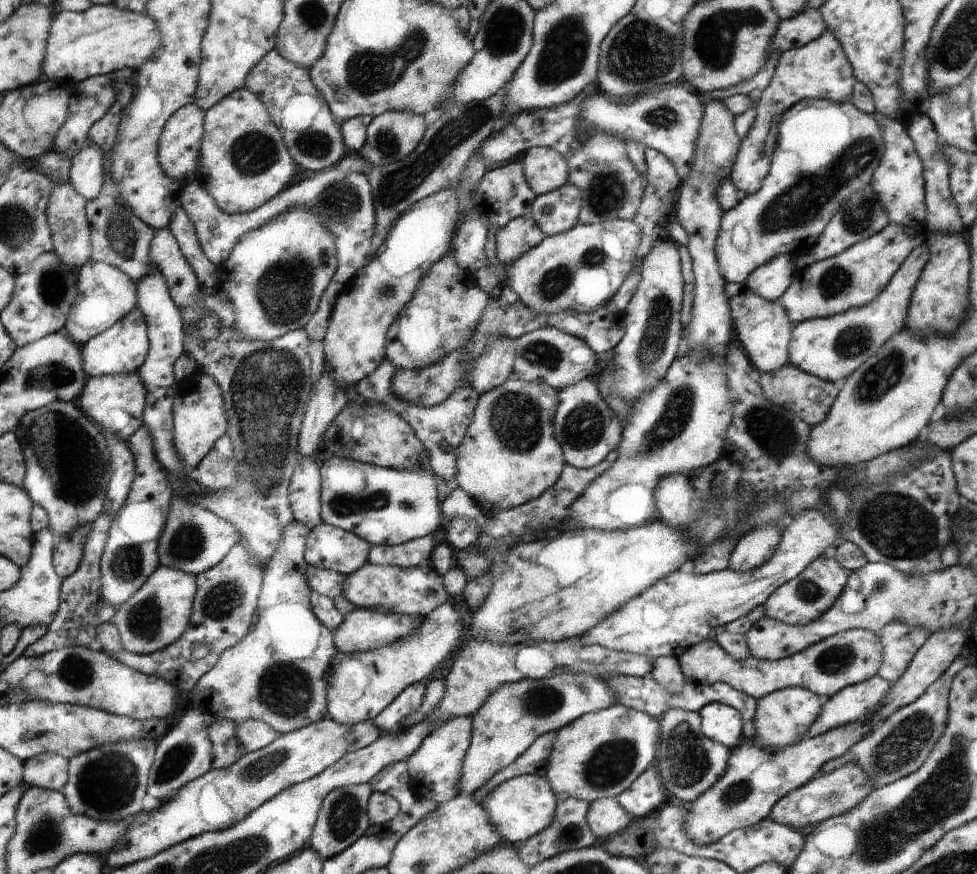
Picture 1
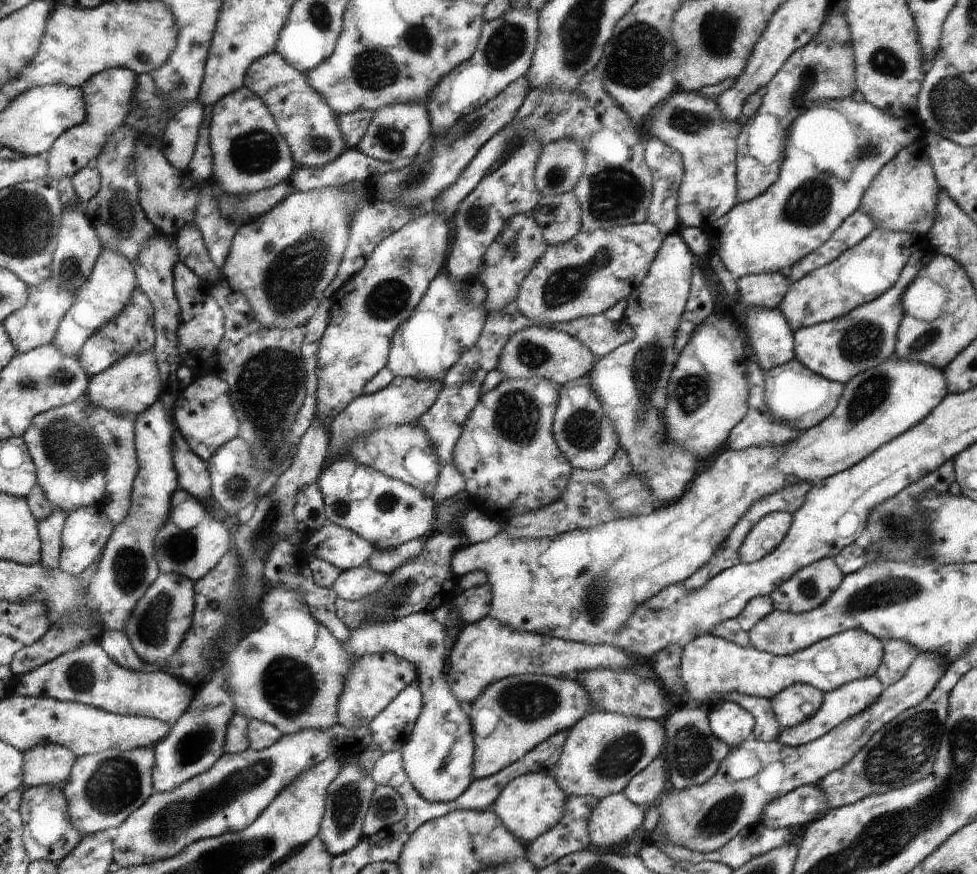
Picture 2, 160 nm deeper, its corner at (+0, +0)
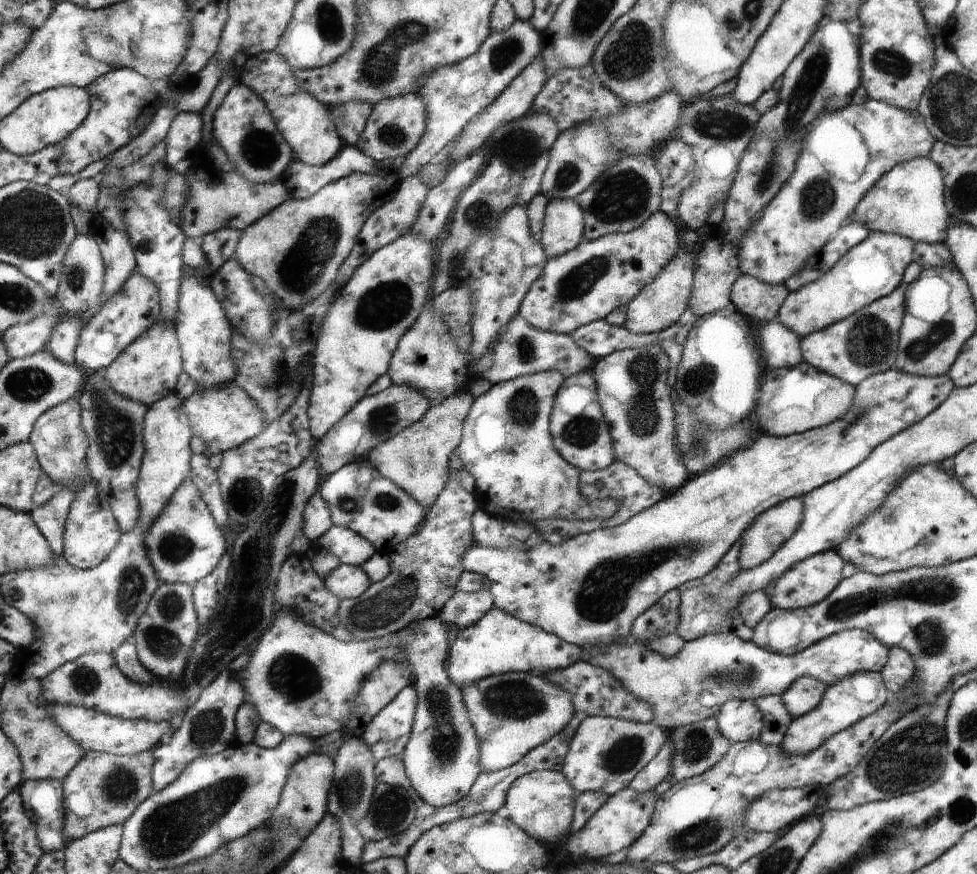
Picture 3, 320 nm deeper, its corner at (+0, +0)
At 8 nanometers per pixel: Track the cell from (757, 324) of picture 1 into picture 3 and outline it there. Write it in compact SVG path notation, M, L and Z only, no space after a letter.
M777 320L766 323L761 331L761 345L770 369L792 368L803 360L801 338Z

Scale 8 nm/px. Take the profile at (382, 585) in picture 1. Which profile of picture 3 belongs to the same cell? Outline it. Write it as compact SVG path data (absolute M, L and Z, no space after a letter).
M340 563L324 580L326 588L341 599L357 599L371 586L363 567Z

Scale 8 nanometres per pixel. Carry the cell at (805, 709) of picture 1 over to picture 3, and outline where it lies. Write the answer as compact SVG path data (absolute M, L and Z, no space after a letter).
M800 677L781 697L794 718L802 717L820 704L826 689L826 684L820 679Z

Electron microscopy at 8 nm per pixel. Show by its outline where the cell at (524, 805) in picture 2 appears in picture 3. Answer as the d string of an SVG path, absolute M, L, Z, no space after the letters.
M537 770L525 774L514 782L506 796L507 804L495 813L512 819L516 826L525 830L532 838L547 846L553 846L565 841L571 834L578 793L562 770Z

